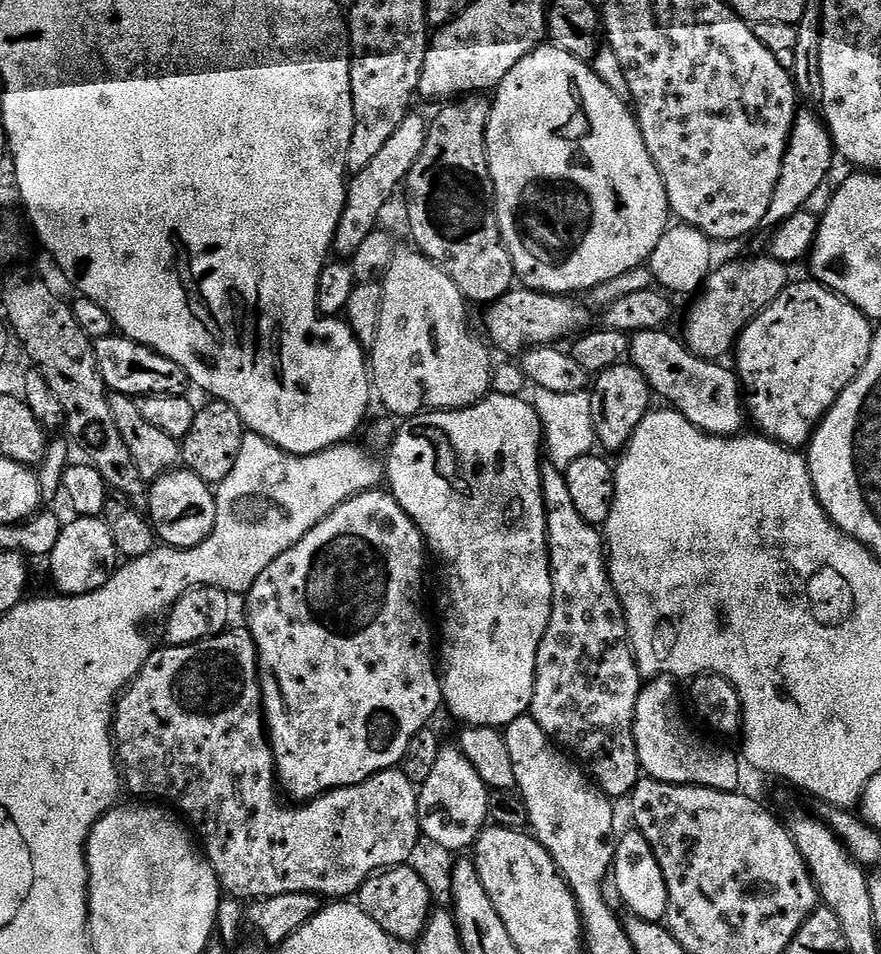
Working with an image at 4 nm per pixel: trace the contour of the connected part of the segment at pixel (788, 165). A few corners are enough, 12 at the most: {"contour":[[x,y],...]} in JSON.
{"contour":[[797,111],[763,227],[804,211],[829,179],[834,145],[819,115]]}

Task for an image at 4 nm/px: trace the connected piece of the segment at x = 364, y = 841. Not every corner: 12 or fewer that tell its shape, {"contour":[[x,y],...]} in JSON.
{"contour":[[251,632],[120,693],[136,798],[221,889],[352,898],[422,839],[399,767],[283,804]]}

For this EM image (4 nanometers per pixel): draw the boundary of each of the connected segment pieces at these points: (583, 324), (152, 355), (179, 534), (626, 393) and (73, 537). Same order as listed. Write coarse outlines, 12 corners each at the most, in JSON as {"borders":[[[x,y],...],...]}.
{"borders":[[[517,287],[487,309],[493,349],[523,354],[583,333],[571,295]],[[123,334],[95,341],[104,385],[188,396],[178,362]],[[198,474],[151,481],[147,515],[169,548],[214,530],[216,493]],[[631,362],[590,388],[593,430],[605,453],[623,453],[654,400]],[[106,521],[64,524],[46,560],[55,591],[106,586],[118,553]]]}

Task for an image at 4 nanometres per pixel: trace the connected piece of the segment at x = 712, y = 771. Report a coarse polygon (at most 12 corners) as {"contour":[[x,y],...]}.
{"contour":[[677,681],[641,687],[634,742],[643,775],[739,792],[742,760],[684,717]]}

